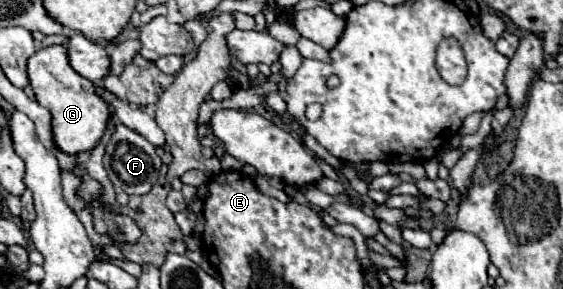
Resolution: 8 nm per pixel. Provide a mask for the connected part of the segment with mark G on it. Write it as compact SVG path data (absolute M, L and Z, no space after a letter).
M46 46L36 50L28 60L28 78L36 92L38 104L48 108L52 114L54 142L62 152L80 154L100 142L110 120L110 108L106 100L96 94L94 82L86 80L70 66L66 46Z

